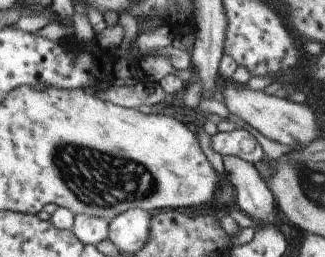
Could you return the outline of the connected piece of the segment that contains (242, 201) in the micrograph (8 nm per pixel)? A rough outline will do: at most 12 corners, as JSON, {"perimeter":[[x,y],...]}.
{"perimeter":[[223,156],[234,203],[275,225],[274,193],[255,165]]}

